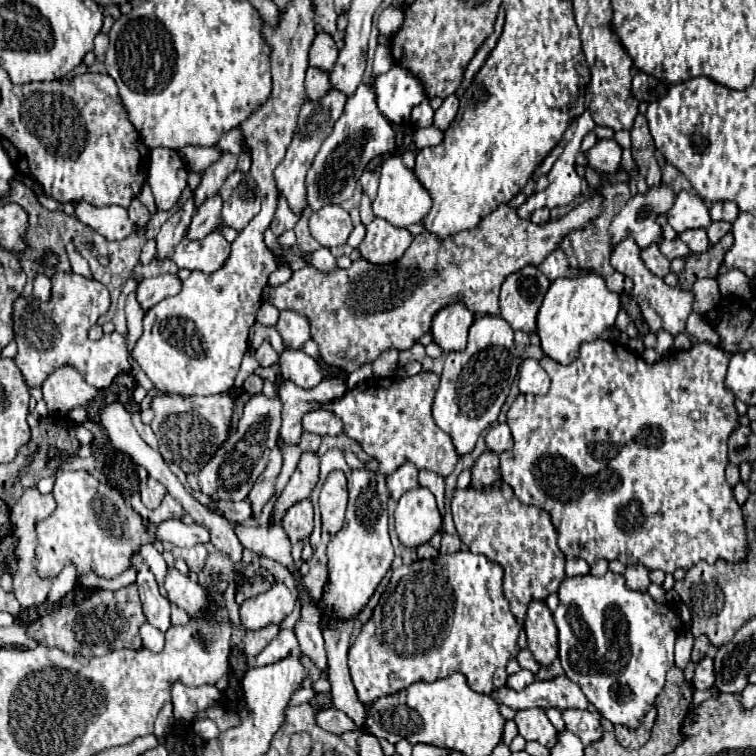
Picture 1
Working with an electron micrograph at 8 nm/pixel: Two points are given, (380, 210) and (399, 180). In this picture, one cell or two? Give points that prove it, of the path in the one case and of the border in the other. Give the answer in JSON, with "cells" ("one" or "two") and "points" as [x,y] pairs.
{"cells":"one","points":[[392,205]]}

